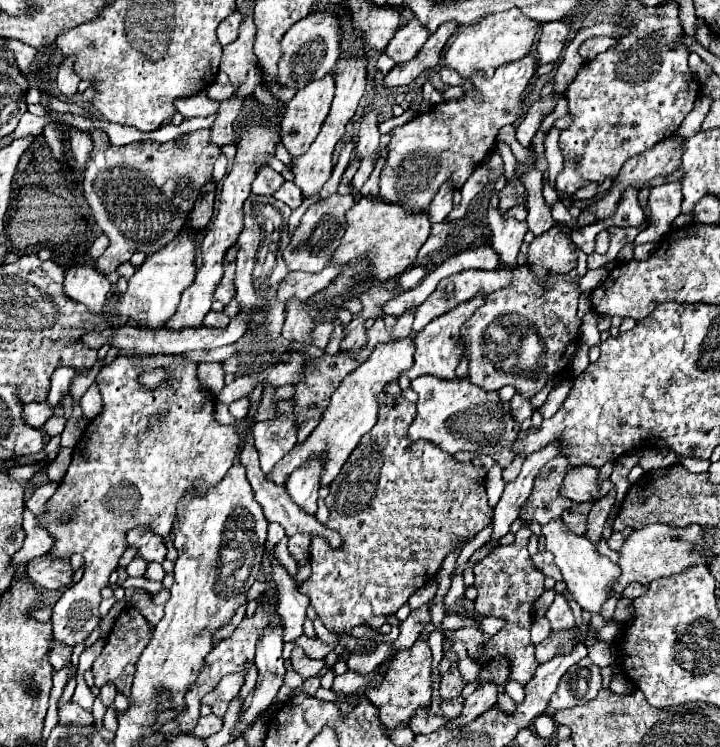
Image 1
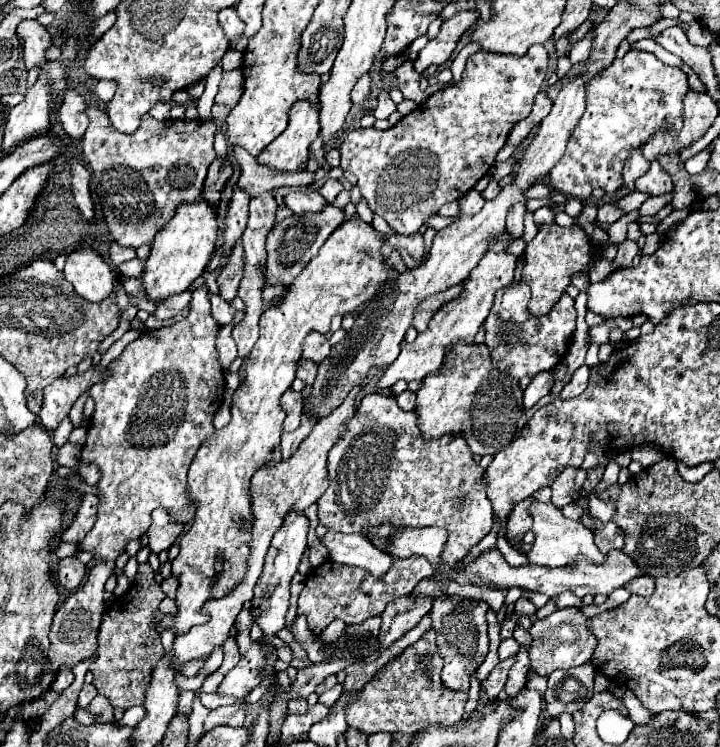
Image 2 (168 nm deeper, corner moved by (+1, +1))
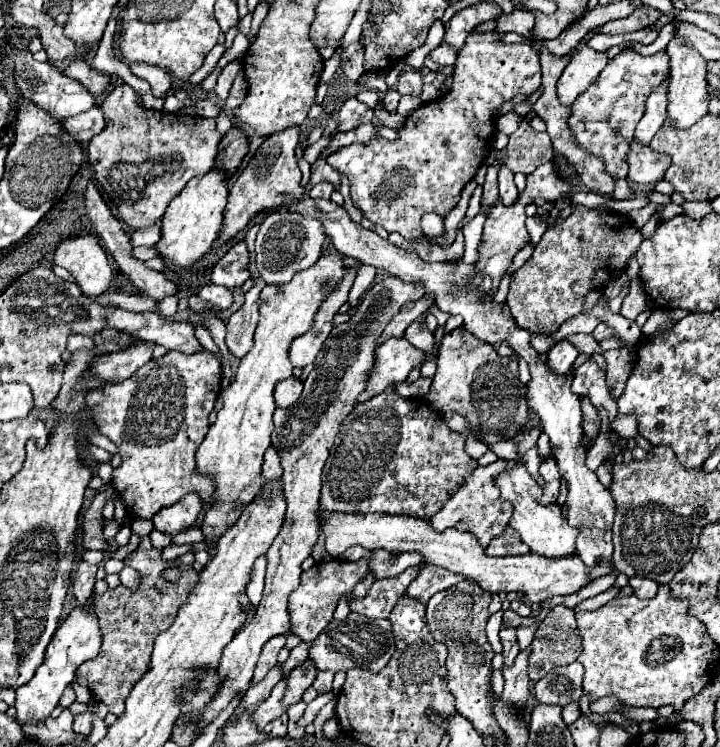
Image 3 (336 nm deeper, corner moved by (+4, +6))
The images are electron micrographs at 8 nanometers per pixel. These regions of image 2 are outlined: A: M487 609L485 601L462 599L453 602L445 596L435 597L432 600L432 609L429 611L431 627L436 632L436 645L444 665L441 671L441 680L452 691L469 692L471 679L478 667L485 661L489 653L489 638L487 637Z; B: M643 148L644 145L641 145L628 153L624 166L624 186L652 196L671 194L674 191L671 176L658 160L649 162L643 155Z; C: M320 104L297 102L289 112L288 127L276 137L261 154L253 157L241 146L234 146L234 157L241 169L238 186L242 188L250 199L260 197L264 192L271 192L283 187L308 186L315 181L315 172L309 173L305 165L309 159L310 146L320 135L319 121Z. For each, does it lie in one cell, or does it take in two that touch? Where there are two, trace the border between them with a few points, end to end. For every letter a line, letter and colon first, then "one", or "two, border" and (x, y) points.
A: one
B: two, border (650, 162), (648, 168), (634, 181), (634, 189)
C: two, border (255, 157), (259, 163), (273, 170), (304, 170)

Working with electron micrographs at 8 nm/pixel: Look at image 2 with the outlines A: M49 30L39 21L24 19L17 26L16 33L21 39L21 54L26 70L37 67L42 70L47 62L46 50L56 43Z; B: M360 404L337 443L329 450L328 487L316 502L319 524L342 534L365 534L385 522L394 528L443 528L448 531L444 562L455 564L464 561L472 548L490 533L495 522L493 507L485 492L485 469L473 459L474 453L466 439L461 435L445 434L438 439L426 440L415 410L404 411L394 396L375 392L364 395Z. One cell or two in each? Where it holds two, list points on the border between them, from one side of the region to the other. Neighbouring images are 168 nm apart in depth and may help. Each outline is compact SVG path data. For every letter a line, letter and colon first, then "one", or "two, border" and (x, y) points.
A: one
B: one

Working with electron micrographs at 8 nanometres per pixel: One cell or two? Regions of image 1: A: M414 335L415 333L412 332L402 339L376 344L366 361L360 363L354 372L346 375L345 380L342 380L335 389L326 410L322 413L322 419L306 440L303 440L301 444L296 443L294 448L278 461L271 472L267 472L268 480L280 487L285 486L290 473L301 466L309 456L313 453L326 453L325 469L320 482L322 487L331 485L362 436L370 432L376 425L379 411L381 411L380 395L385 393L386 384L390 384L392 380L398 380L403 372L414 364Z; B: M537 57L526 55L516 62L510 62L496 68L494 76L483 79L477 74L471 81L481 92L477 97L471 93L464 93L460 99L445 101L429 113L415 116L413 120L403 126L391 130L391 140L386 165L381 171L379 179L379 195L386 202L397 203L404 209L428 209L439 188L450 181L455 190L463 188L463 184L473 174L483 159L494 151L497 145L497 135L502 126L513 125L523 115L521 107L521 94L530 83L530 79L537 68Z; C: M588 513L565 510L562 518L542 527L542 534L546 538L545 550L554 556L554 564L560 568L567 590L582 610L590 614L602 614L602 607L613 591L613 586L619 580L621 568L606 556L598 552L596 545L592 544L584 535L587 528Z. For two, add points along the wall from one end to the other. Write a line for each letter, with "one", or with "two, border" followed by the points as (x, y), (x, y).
A: one
B: one
C: two, border (561, 519), (570, 531), (583, 535)

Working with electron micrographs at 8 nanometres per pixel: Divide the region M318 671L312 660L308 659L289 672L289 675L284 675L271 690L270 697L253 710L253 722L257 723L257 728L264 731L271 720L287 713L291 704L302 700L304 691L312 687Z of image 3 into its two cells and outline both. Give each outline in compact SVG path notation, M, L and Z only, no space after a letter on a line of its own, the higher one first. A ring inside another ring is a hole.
M308 659L287 675L287 688L282 697L283 706L290 706L302 700L302 695L314 683L319 670L315 668L312 660Z
M287 675L275 684L275 688L271 690L270 697L263 700L258 707L253 710L253 722L257 723L257 728L264 731L264 728L271 720L275 720L282 714L287 713L288 706L283 706L282 697L287 688Z

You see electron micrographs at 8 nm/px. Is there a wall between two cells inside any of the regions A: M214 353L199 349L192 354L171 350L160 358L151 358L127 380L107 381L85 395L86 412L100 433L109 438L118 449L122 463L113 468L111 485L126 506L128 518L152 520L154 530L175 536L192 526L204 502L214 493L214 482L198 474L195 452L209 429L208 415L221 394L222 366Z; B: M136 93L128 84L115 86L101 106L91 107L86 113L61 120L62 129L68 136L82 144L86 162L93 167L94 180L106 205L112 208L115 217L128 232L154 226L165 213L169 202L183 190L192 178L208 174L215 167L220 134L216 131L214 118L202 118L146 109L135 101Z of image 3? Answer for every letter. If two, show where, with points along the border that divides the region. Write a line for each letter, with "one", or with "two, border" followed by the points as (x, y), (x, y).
A: two, border (203, 502), (195, 493), (188, 493), (178, 501), (162, 507), (152, 519)
B: two, border (99, 106), (99, 110), (104, 115), (105, 125), (83, 146)

